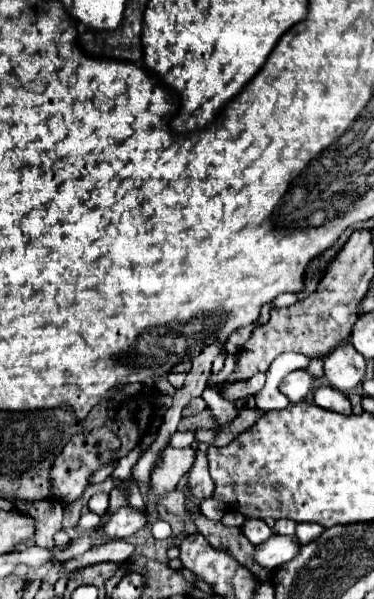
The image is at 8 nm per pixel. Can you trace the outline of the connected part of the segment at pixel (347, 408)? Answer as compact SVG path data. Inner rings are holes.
M332 386L316 388L316 390L314 390L314 402L316 402L320 408L332 410L332 412L340 412L340 414L346 414L346 416L352 414L352 406L350 406L348 396L342 394L340 390L334 390Z

